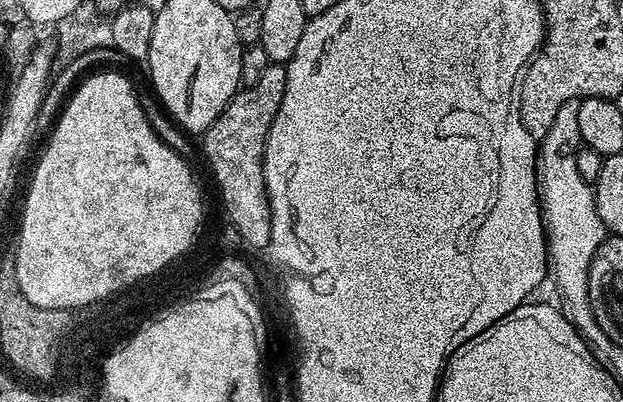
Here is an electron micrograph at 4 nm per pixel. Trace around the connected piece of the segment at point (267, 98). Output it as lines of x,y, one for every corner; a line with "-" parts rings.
269,64
257,83
240,88
233,95
225,111
217,115
215,122
201,137
207,165
215,176
223,209
227,212
226,220
239,232
240,242
251,249
266,250
271,244
271,203
267,198
263,152
269,127
273,127
281,99
285,99
286,78
286,64

